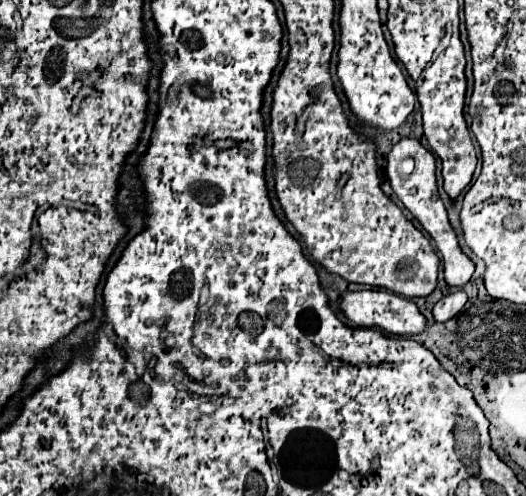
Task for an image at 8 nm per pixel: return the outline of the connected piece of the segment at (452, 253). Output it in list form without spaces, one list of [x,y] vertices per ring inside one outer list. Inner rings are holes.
[[[402,137],[390,151],[388,155],[388,179],[398,195],[398,199],[404,203],[404,207],[420,221],[420,225],[430,233],[430,237],[436,241],[438,251],[442,253],[442,265],[444,265],[444,279],[448,285],[454,287],[464,287],[472,273],[474,273],[474,263],[462,253],[454,229],[448,225],[448,215],[444,209],[444,203],[440,201],[438,187],[436,187],[436,161],[434,155],[416,139],[416,137]]]

